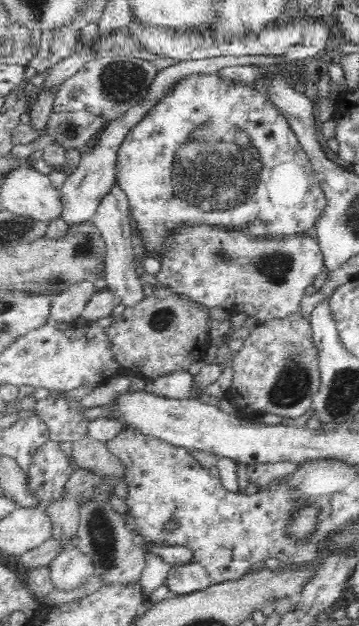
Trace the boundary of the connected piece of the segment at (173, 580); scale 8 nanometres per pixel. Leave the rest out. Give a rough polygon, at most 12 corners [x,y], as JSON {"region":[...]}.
{"region":[[197,562],[172,567],[171,594],[207,589],[213,581]]}

